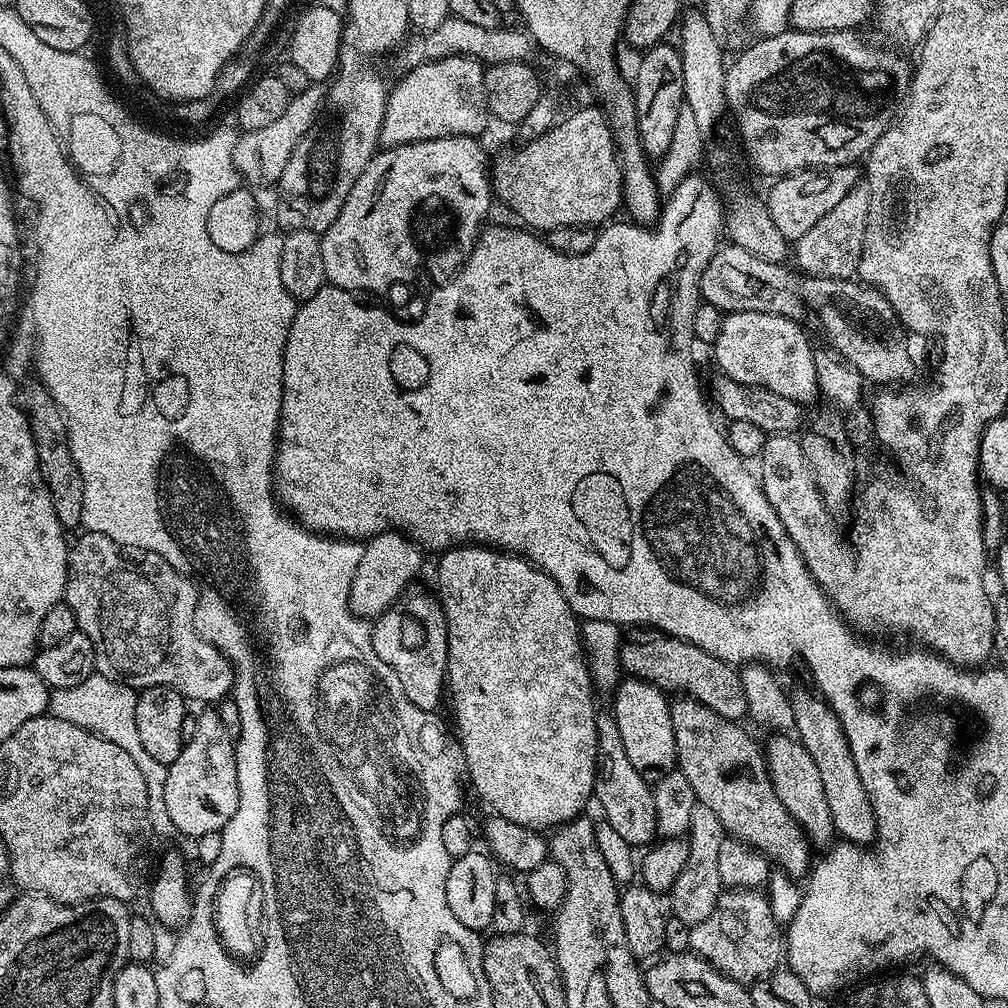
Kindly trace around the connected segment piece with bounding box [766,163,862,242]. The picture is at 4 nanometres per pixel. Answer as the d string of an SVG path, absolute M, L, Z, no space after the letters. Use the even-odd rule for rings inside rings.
M855 163L839 164L833 168L810 168L803 172L789 172L775 181L776 184L766 195L768 213L774 218L774 226L782 230L782 234L790 242L795 242L815 226L825 214L830 214L850 190L854 190L856 184L861 183L862 172L856 169Z

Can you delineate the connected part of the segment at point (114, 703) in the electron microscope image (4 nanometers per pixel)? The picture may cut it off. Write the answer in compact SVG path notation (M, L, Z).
M70 686L69 688L53 688L48 698L48 712L51 715L62 718L66 722L74 722L74 726L82 726L102 738L106 742L114 742L114 746L122 746L134 762L141 764L142 778L146 778L146 790L148 791L148 817L150 818L152 833L157 837L168 838L177 833L170 814L166 807L166 778L168 777L167 764L153 764L145 762L146 757L142 750L142 738L138 738L138 726L134 722L136 713L135 699L130 695L121 700L104 700L100 692L87 692L84 686Z

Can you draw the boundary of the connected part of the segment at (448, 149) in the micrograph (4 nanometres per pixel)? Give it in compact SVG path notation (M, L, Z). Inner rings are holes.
M448 136L413 144L399 144L396 148L384 148L377 151L372 161L366 166L366 170L362 170L362 174L358 174L358 182L354 182L354 190L350 190L338 218L334 218L332 225L320 236L327 283L353 294L361 294L360 292L384 292L387 288L391 289L396 286L396 276L409 276L412 271L421 266L436 272L436 276L442 274L446 274L449 278L455 276L460 271L460 266L468 260L468 256L472 253L472 248L485 227L484 219L487 218L492 204L494 205L494 193L490 179L490 156L484 153L480 142L479 139L471 136Z

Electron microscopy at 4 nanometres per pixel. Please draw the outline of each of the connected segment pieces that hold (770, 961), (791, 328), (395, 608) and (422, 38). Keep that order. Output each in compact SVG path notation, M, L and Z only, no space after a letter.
M729 888L720 896L718 906L714 906L714 914L702 922L690 927L689 949L696 955L710 962L722 974L726 974L731 980L745 986L752 985L755 980L777 971L781 967L782 957L786 952L786 940L782 935L782 926L774 918L772 908L768 905L767 895L763 891L754 888Z
M729 312L714 343L716 368L736 382L765 387L808 406L818 396L820 382L816 377L816 352L800 326L789 316L769 312Z
M435 595L407 596L396 600L375 618L372 624L374 654L378 654L378 658L398 674L399 688L406 690L406 698L410 698L414 706L436 712L440 698L446 694L448 623Z
M449 18L442 22L442 26L438 26L438 30L416 32L403 41L399 49L401 69L417 68L419 64L446 59L447 56L475 57L484 66L519 60L527 61L532 48L534 49L534 41L527 31L517 28L473 26L471 22Z

